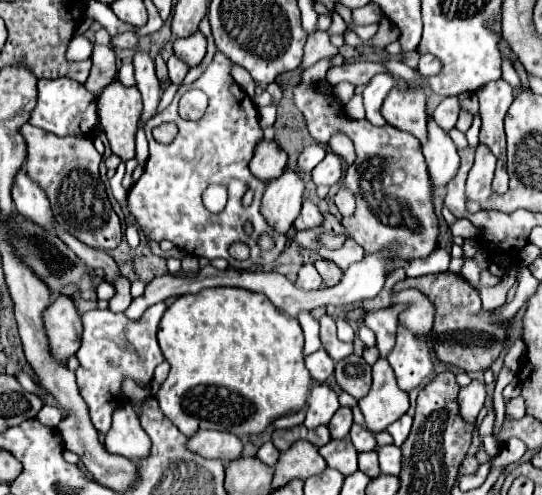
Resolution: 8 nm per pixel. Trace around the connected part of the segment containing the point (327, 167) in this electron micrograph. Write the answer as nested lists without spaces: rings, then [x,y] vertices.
[[[327,150],[327,156],[313,168],[311,176],[313,176],[313,182],[315,184],[327,184],[327,186],[333,186],[341,180],[341,158],[337,154],[333,154],[331,150]]]

